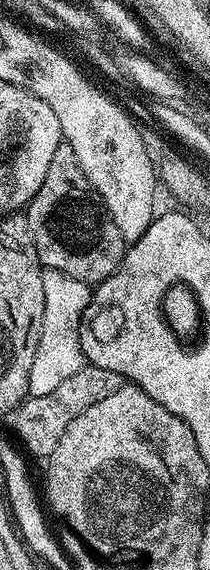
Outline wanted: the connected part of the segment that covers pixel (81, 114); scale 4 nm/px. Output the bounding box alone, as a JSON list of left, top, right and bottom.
[54,97,158,244]

